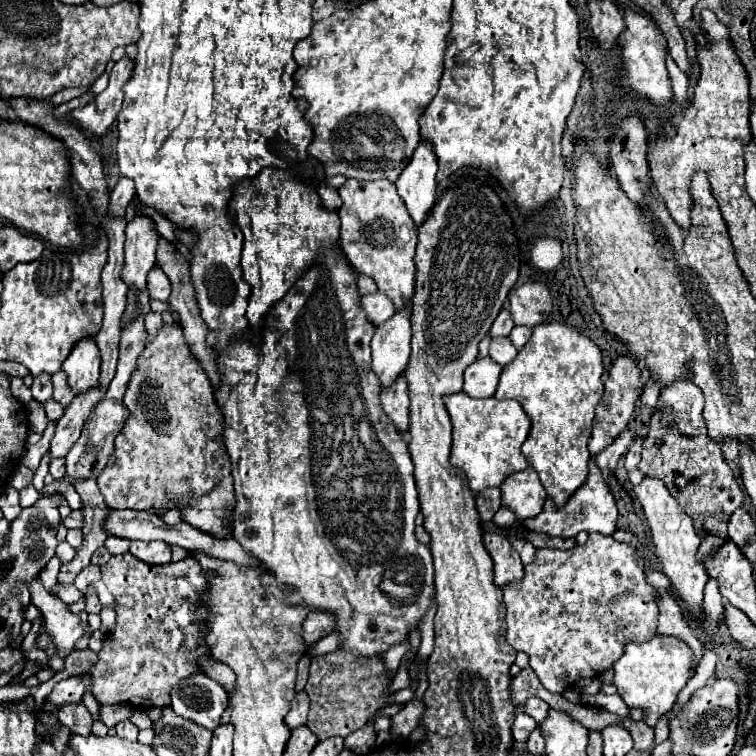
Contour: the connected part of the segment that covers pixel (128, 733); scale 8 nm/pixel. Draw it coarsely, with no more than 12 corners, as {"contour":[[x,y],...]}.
{"contour":[[128,719],[118,723],[116,731],[122,739],[136,741],[138,727]]}

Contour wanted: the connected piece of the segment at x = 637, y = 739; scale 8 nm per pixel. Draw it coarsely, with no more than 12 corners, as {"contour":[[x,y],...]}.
{"contour":[[620,721],[644,751],[654,743],[654,729],[644,721]]}

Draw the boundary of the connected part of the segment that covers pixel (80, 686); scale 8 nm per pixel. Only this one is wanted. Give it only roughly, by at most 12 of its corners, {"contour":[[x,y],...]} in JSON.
{"contour":[[68,677],[54,685],[46,701],[60,709],[80,703],[86,685],[82,677]]}

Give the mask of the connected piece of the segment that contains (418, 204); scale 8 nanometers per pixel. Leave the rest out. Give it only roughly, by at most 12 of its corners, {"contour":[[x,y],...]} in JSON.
{"contour":[[420,143],[396,181],[416,227],[436,203],[438,163]]}

